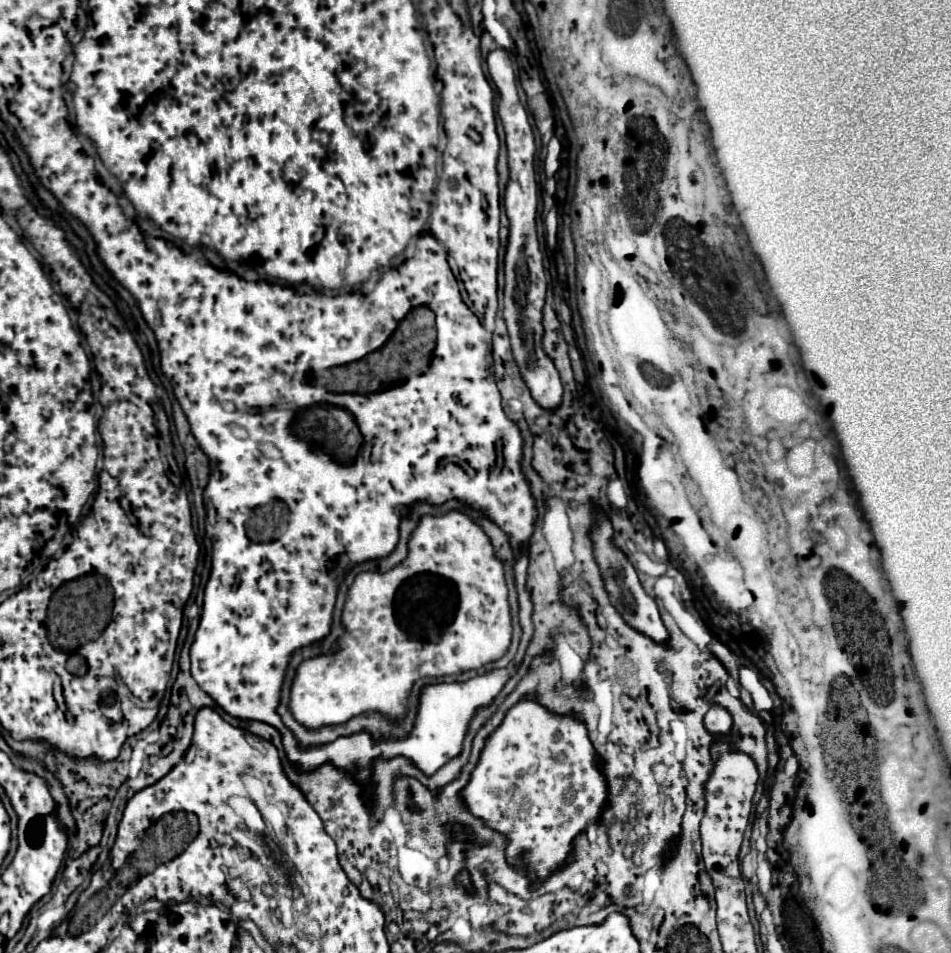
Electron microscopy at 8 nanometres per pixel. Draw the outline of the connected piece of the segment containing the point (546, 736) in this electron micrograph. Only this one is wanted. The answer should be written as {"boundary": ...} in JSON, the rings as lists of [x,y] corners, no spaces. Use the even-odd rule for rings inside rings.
{"boundary":[[[521,700],[507,712],[503,724],[493,732],[493,738],[485,746],[461,796],[475,816],[485,818],[493,830],[509,836],[507,860],[519,868],[527,862],[535,872],[535,878],[543,880],[571,854],[571,840],[583,828],[597,824],[601,818],[601,810],[607,800],[607,782],[595,764],[597,754],[587,738],[585,726],[577,722],[575,716],[553,716],[537,702]]]}

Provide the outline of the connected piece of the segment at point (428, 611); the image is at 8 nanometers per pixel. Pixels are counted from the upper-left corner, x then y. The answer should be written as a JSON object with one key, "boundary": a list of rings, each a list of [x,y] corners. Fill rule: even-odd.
{"boundary":[[[451,510],[443,516],[421,516],[407,544],[407,558],[387,572],[359,572],[347,590],[341,614],[343,636],[337,652],[307,658],[295,670],[289,692],[289,710],[307,730],[345,724],[355,716],[377,712],[393,724],[407,714],[413,684],[423,678],[441,678],[477,670],[505,656],[511,644],[511,606],[505,568],[489,536],[467,514]]]}

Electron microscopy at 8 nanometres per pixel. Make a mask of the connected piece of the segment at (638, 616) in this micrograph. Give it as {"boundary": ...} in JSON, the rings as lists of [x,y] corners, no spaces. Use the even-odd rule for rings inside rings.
{"boundary":[[[597,512],[597,524],[595,524],[595,530],[591,534],[591,540],[593,540],[593,546],[595,546],[597,564],[601,566],[601,574],[605,578],[605,588],[609,590],[609,596],[613,598],[613,606],[617,606],[617,610],[621,610],[621,616],[625,618],[625,622],[629,622],[629,626],[633,626],[635,630],[643,632],[651,640],[665,644],[669,640],[669,634],[667,634],[667,630],[665,630],[665,626],[663,626],[663,622],[659,618],[657,604],[643,590],[643,586],[641,586],[641,582],[637,578],[637,572],[631,566],[631,562],[627,560],[627,556],[621,550],[615,548],[615,544],[613,544],[613,528],[611,528],[605,512]]]}

